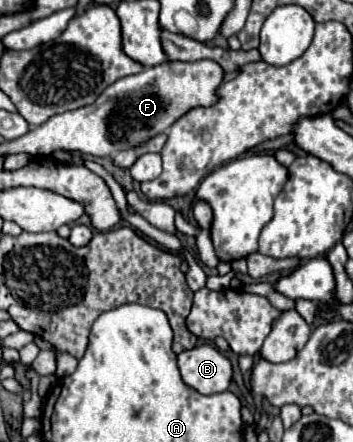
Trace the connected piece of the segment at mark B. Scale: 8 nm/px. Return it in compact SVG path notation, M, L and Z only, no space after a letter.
M208 342L180 352L178 368L184 384L204 396L228 390L232 380L230 360Z

